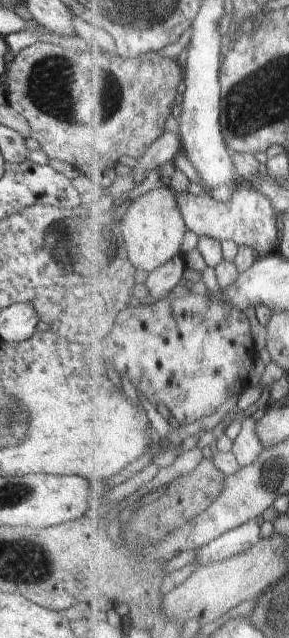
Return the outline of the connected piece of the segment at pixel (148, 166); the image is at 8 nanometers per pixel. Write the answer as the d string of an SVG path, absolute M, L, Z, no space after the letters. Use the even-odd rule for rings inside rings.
M168 131L150 150L147 155L129 166L135 173L135 178L139 184L149 176L152 170L174 161L177 154L184 151L184 142L182 134L179 132Z

